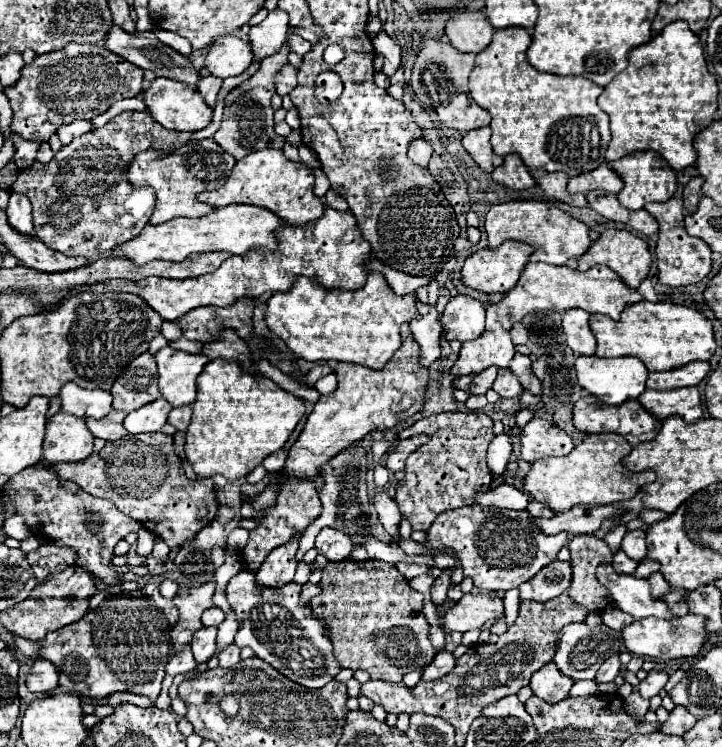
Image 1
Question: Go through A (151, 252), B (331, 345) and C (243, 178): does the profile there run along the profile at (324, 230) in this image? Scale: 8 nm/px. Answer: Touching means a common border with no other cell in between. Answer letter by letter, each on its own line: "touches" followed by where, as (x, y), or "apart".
A: touches (263, 250)
B: touches (321, 285)
C: touches (307, 222)

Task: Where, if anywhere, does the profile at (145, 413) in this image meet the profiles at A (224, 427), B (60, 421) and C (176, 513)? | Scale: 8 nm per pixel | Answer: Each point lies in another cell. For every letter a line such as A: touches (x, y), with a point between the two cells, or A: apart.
A: apart
B: apart
C: touches (143, 432)

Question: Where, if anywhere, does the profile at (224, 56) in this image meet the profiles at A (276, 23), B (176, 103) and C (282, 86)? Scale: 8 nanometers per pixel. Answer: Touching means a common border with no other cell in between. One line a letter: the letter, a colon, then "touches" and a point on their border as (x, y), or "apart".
A: touches (251, 49)
B: apart
C: apart

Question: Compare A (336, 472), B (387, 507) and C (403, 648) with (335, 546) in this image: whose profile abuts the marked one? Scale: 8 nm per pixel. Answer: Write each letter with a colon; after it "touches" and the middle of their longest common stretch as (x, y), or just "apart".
A: touches (331, 528)
B: apart
C: touches (340, 561)

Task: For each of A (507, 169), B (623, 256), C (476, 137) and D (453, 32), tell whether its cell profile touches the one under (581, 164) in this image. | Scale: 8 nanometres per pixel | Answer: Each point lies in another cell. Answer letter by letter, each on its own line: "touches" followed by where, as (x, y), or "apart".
A: touches (520, 157)
B: apart
C: touches (490, 137)
D: touches (488, 44)

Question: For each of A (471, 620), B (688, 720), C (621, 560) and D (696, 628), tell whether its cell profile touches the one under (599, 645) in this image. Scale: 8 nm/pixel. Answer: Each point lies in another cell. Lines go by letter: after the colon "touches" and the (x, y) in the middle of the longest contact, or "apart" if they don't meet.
A: apart
B: apart
C: apart
D: touches (622, 640)

